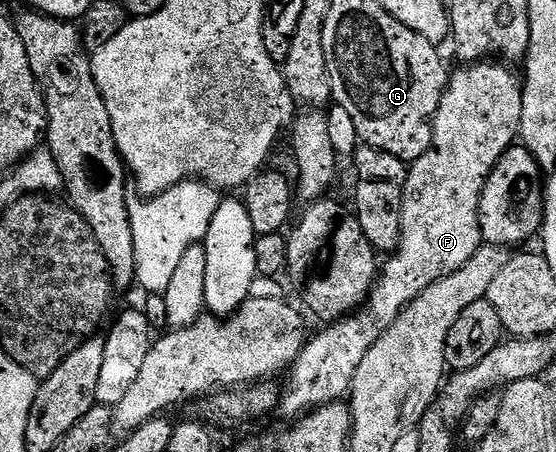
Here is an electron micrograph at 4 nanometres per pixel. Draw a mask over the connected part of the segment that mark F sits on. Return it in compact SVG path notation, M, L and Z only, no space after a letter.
M467 63L450 74L447 89L443 92L441 103L437 107L437 115L435 116L435 130L433 131L433 139L429 151L425 151L425 155L421 155L421 159L410 162L407 171L407 182L405 183L405 191L403 192L403 210L401 211L401 239L399 240L399 248L390 254L382 262L381 272L368 293L365 304L354 315L342 317L340 321L330 322L319 334L312 336L307 344L303 346L301 355L296 359L294 365L289 370L291 378L287 381L287 389L282 390L278 416L291 417L287 419L298 419L304 413L310 413L313 409L320 409L322 405L332 405L335 401L343 401L350 394L351 384L353 383L353 375L357 375L357 367L361 367L361 359L365 359L365 355L369 355L369 347L373 347L373 343L377 343L377 339L381 339L381 335L385 335L385 331L389 331L391 324L397 319L397 315L409 303L413 303L413 299L417 299L417 295L424 293L429 287L433 287L433 283L437 283L441 279L445 279L449 275L453 275L453 271L461 271L461 267L465 267L465 263L469 263L469 259L473 259L473 255L477 255L479 248L484 245L483 232L481 231L481 223L479 222L479 197L483 193L485 183L491 176L493 167L505 155L505 151L512 148L516 144L519 136L519 124L521 123L521 99L523 98L523 87L518 76L515 77L510 73L508 66L503 63Z

